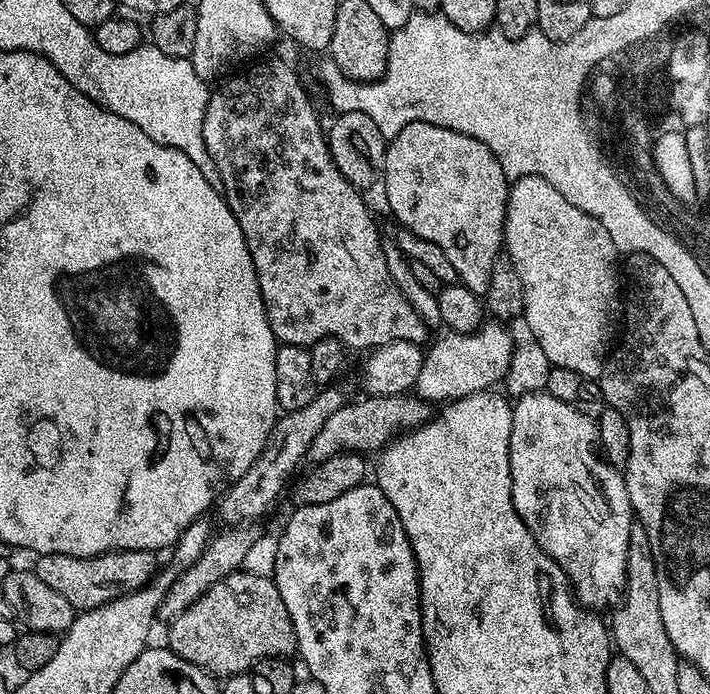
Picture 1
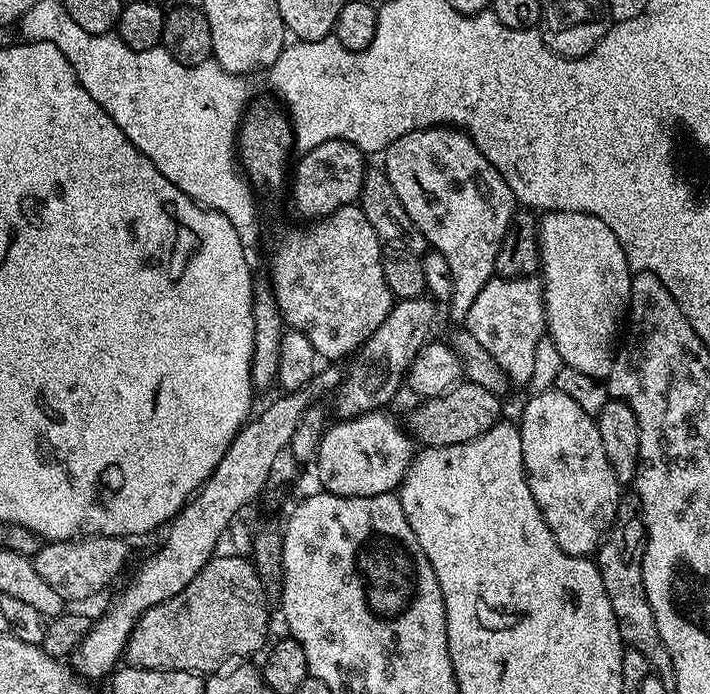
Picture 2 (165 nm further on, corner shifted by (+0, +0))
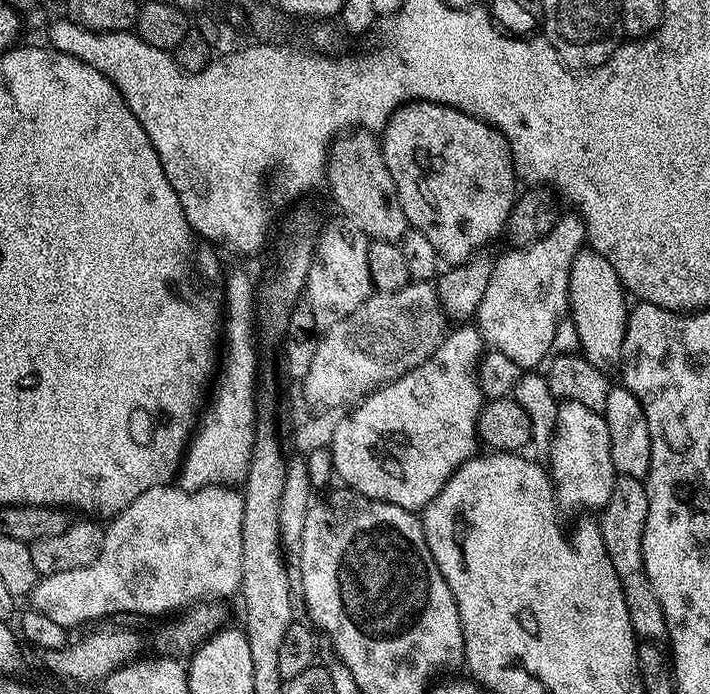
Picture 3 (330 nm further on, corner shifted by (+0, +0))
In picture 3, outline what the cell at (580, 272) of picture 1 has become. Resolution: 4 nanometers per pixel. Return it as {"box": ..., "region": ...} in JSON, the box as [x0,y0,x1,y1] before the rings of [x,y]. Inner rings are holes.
{"box":[568,250,630,373],"region":[[[581,250],[577,253],[570,266],[568,312],[578,330],[579,351],[590,363],[598,366],[598,370],[611,373],[619,369],[629,311],[630,300],[614,266],[597,252]]]}

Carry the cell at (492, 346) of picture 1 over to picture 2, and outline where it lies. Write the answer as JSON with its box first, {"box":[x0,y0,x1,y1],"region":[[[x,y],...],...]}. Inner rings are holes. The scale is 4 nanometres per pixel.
{"box":[466,275,546,386],"region":[[[535,275],[519,276],[513,280],[503,278],[488,280],[486,286],[482,286],[482,294],[474,298],[474,306],[470,306],[466,331],[474,334],[474,338],[494,358],[494,362],[502,366],[502,370],[513,385],[527,386],[530,382],[530,374],[534,374],[534,350],[537,349],[538,342],[546,336],[543,283]]]}

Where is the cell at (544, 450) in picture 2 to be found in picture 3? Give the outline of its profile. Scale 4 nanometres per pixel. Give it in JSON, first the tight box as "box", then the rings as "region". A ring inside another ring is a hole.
{"box":[546,401,618,510],"region":[[[563,401],[556,419],[556,433],[552,435],[552,449],[546,457],[546,468],[561,509],[602,510],[610,498],[610,490],[614,490],[618,475],[611,457],[610,433],[603,415],[582,406],[582,402]]]}

